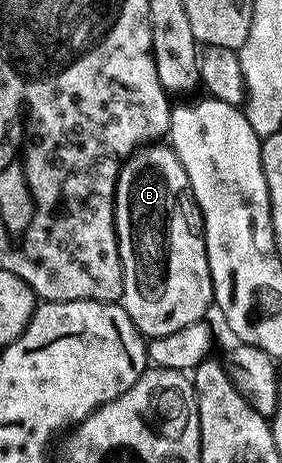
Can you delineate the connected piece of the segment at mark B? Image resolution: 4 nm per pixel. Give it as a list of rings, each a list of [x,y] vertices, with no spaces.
[[[152,141],[147,145],[136,147],[132,154],[121,162],[120,175],[116,178],[116,240],[120,250],[120,267],[124,270],[122,305],[141,335],[145,337],[178,333],[178,329],[186,329],[186,325],[201,322],[205,318],[204,314],[207,313],[208,306],[211,308],[214,303],[210,265],[204,244],[204,217],[200,213],[199,205],[196,204],[196,198],[192,192],[190,181],[186,177],[186,169],[182,165],[182,161],[176,156],[171,146],[164,144],[163,147],[161,143],[160,141]]]

